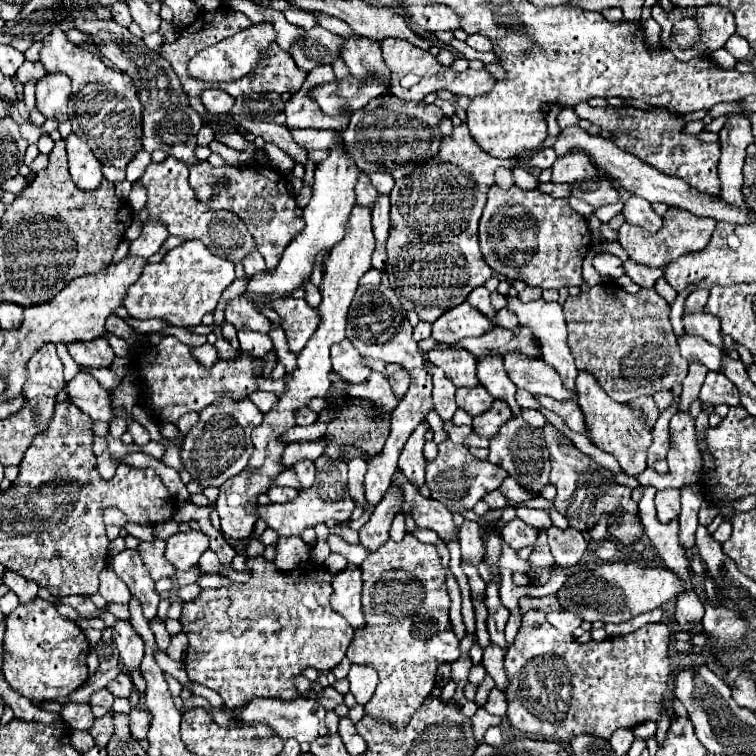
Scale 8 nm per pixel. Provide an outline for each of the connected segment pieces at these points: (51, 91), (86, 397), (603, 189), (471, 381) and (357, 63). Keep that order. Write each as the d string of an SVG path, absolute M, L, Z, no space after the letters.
M46 73L36 83L36 105L44 117L56 121L68 119L68 99L70 99L70 81L64 73Z
M80 371L68 385L66 385L68 393L70 393L70 401L80 407L86 415L90 415L94 421L104 421L110 423L112 421L112 399L110 399L110 391L104 389L98 379L90 373L90 371Z
M570 151L564 157L558 157L552 165L552 181L572 185L572 195L592 207L610 205L620 199L618 189L596 169L584 151Z
M438 343L434 349L426 353L426 359L432 365L444 369L446 377L456 387L476 387L480 383L476 377L476 357L466 349Z
M346 37L340 47L340 55L354 77L364 79L372 73L376 73L384 81L388 81L390 77L378 41L366 37Z

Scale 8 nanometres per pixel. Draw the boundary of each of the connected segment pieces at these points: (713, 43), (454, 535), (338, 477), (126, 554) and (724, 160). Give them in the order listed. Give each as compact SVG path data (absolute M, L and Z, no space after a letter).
M654 5L654 7L652 7L652 17L654 17L658 23L662 23L662 29L664 29L662 45L676 49L674 53L678 53L678 47L676 47L676 43L672 41L672 31L674 31L674 23L676 23L676 21L680 21L680 19L692 18L696 21L702 35L700 35L700 39L694 43L694 47L690 47L690 49L700 51L700 55L710 55L710 53L706 53L706 47L708 47L708 49L712 49L712 51L716 51L716 49L724 47L724 43L728 41L728 37L730 37L730 35L734 35L734 31L736 31L734 15L732 15L732 13L730 13L726 7L721 7L718 5L708 5L696 8L675 7L672 13L666 13L664 9L660 9L658 5Z
M396 471L394 481L404 489L404 511L412 511L412 517L416 521L418 527L422 529L432 529L438 533L438 537L442 541L458 541L458 529L452 521L452 513L446 509L444 503L434 501L434 499L426 499L418 493L418 489L412 487L410 481L406 481L404 473Z
M324 455L318 457L314 463L316 463L316 483L312 485L312 489L298 493L292 501L282 505L258 505L260 519L264 519L268 527L272 527L278 535L300 535L304 529L324 523L328 519L336 519L338 523L350 521L356 503L348 493L346 463L342 459L330 459Z
M122 551L112 559L112 569L122 577L128 589L142 605L146 619L151 620L156 616L160 596L154 589L154 581L140 557L138 551Z
M730 115L730 119L720 129L720 145L722 157L718 165L720 183L722 183L722 197L724 201L732 201L734 205L744 205L740 197L742 185L742 165L746 157L746 147L754 143L754 135L750 129L748 115Z

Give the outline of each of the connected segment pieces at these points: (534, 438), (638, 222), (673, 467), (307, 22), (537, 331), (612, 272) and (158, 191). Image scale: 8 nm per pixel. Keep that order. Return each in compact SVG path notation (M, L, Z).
M512 417L510 421L506 421L500 427L500 431L490 439L488 451L490 451L488 461L498 467L504 467L510 473L510 477L514 477L528 491L538 495L542 491L542 487L548 483L550 459L548 459L544 433L542 433L542 429L530 427L522 417Z
M628 197L624 203L624 217L626 223L646 229L648 233L658 233L662 229L662 217L656 215L652 205L640 197Z
M676 413L670 421L670 451L668 451L670 471L661 475L651 468L640 473L640 485L654 485L656 489L668 489L682 485L698 485L702 471L702 457L696 443L694 417L690 413Z
M286 9L286 11L284 11L284 17L286 17L288 21L294 21L298 27L304 27L304 29L312 29L312 27L316 25L312 13L304 13L304 11L300 11L300 9Z
M506 297L508 299L508 309L512 309L520 323L526 325L528 329L532 329L534 337L538 339L540 347L542 347L542 353L544 353L544 361L548 365L552 365L558 375L562 377L562 383L566 389L570 391L576 391L576 375L578 375L578 369L574 365L574 357L568 349L568 343L566 343L566 321L564 321L564 313L562 313L562 307L558 303L548 303L544 299L538 299L538 301L530 301L530 303L522 303L518 297Z
M598 253L594 259L592 259L592 265L594 269L602 275L602 277L614 277L618 279L624 269L622 269L622 261L616 257L616 255L610 255L610 253Z
M170 155L160 163L150 163L140 181L148 191L148 217L164 221L170 235L180 235L184 239L200 239L214 255L224 257L232 263L240 263L250 251L256 249L250 231L238 215L230 211L214 211L196 199L192 187L188 185L188 165L184 161Z

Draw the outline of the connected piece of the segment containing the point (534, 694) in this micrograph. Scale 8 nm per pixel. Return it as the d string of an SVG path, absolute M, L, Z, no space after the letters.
M535 610L523 615L514 645L506 653L504 669L508 675L508 687L504 693L508 701L506 717L510 725L518 731L536 733L550 741L564 743L580 733L592 733L610 739L618 727L632 729L644 721L658 721L664 695L676 671L670 657L670 627L666 623L648 623L630 635L608 637L600 643L580 643L574 637L552 629L546 614Z

